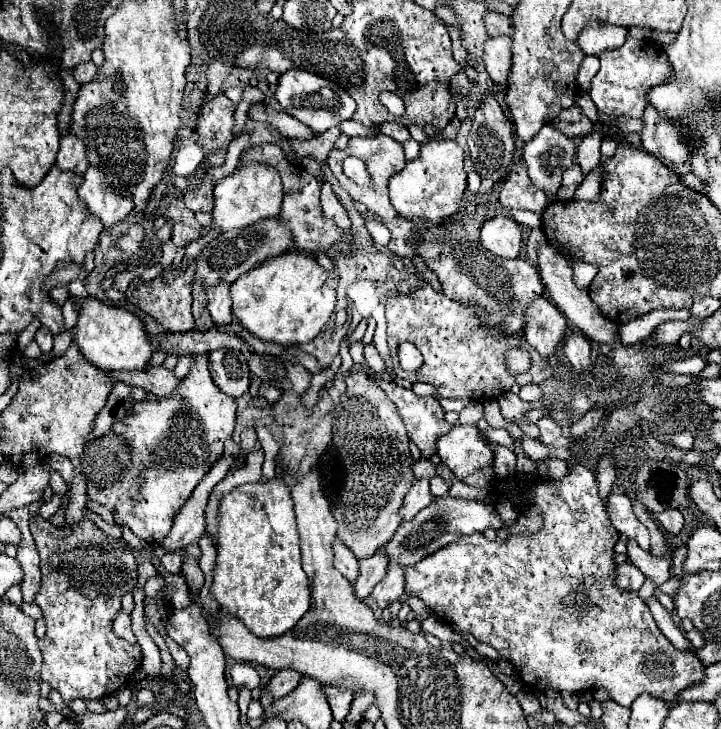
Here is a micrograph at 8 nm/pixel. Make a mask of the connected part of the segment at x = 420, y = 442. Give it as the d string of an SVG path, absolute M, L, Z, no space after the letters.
M378 382L386 396L398 406L404 418L410 440L420 448L424 458L436 454L436 440L452 428L444 420L444 410L434 396L416 396L410 388L396 386L394 382Z

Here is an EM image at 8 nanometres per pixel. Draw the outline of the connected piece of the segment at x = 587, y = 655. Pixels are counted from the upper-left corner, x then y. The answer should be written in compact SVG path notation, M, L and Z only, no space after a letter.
M572 464L568 476L560 482L508 476L506 480L498 480L496 488L512 502L526 500L540 506L544 528L532 536L508 536L504 542L490 542L480 532L462 536L458 542L452 542L406 568L404 594L408 598L418 596L440 620L446 620L462 634L470 634L478 642L496 648L500 658L510 660L520 670L522 680L534 686L532 690L542 690L546 686L556 692L606 688L614 702L630 706L644 692L662 700L676 700L682 688L704 678L704 666L698 656L694 652L676 650L670 644L670 640L658 630L648 606L638 598L638 594L622 592L614 586L616 566L612 558L618 532L612 528L602 498L598 496L596 476L586 466Z

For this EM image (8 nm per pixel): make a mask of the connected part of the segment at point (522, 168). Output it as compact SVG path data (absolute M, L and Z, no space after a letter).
M520 160L514 164L512 172L508 174L502 186L500 202L504 208L522 208L542 214L548 204L548 198L540 188L532 184L532 180L526 174L526 164Z

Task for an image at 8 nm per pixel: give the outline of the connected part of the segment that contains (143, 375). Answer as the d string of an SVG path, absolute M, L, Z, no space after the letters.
M164 366L148 368L148 372L106 372L112 380L120 380L130 386L140 386L152 394L172 394L178 378Z

